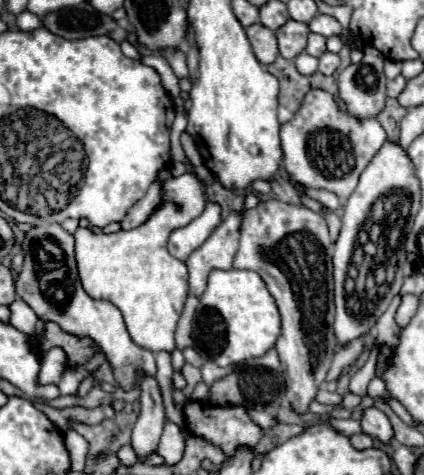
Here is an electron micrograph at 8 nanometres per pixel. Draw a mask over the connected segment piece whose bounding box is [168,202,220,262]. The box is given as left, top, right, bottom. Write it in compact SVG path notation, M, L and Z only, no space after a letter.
M208 202L204 212L196 220L170 234L168 252L184 262L214 232L218 224L220 224L220 206L216 202Z

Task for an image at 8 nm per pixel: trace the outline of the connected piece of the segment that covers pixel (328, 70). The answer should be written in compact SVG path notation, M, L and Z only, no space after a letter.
M326 52L324 56L320 56L320 66L318 66L318 72L322 72L322 74L330 76L330 74L334 74L334 72L338 70L338 66L340 66L340 58L338 58L338 54Z

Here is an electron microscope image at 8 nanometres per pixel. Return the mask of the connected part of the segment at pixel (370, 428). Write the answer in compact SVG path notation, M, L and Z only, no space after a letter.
M374 406L368 408L368 410L364 410L362 430L364 430L364 434L368 434L372 438L378 438L384 444L390 444L392 442L392 424L386 418L386 414L380 412Z

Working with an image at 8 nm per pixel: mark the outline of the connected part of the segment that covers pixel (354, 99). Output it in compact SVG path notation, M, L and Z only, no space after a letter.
M376 48L364 50L362 66L368 68L366 80L350 80L358 66L350 64L338 74L338 94L346 104L346 112L358 120L368 120L384 110L386 102L386 76L382 70L384 56Z

